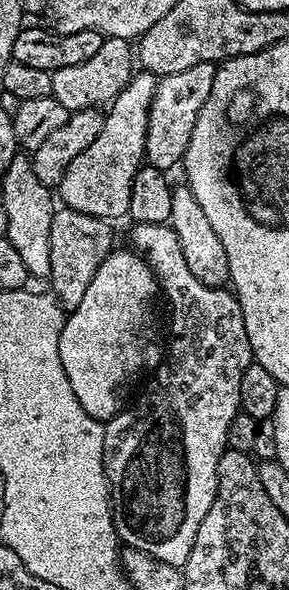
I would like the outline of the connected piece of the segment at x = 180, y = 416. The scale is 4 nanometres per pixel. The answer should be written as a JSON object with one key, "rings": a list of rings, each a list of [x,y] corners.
{"rings":[[[138,222],[131,228],[131,249],[146,259],[163,297],[164,294],[168,297],[168,306],[172,309],[172,339],[168,342],[168,355],[160,367],[155,367],[156,375],[145,388],[144,395],[103,423],[104,471],[108,477],[116,537],[125,547],[141,550],[166,564],[182,568],[190,556],[190,548],[194,548],[194,536],[198,536],[198,528],[202,520],[206,520],[210,504],[214,504],[218,460],[228,449],[230,420],[241,413],[242,375],[254,359],[235,293],[223,286],[202,284],[198,276],[190,273],[178,236],[171,226]]]}

